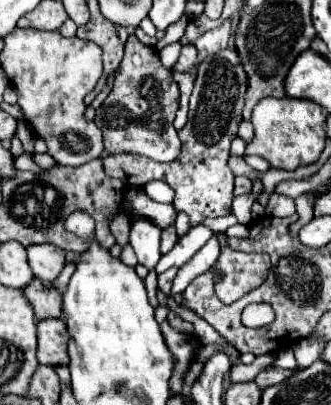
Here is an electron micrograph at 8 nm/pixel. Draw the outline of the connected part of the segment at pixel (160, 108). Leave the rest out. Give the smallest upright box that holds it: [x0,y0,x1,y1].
[95,35,181,163]

